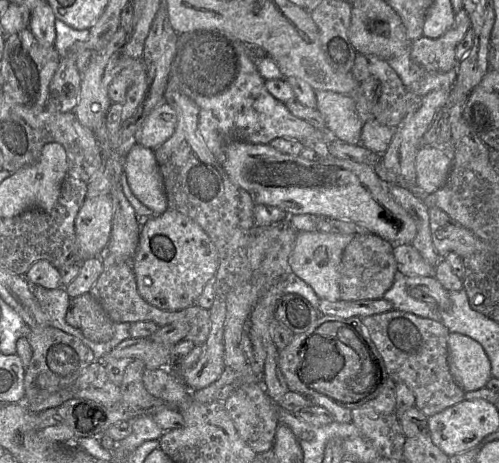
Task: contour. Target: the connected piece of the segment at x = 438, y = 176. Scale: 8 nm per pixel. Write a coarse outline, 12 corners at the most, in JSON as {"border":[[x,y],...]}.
{"border":[[434,146],[416,156],[418,188],[432,194],[447,181],[451,159]]}

